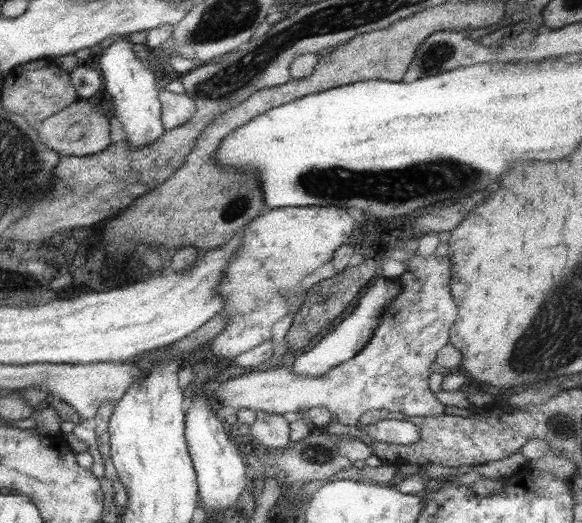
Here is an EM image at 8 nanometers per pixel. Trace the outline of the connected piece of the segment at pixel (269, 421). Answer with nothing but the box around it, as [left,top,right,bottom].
[250,412,290,451]

